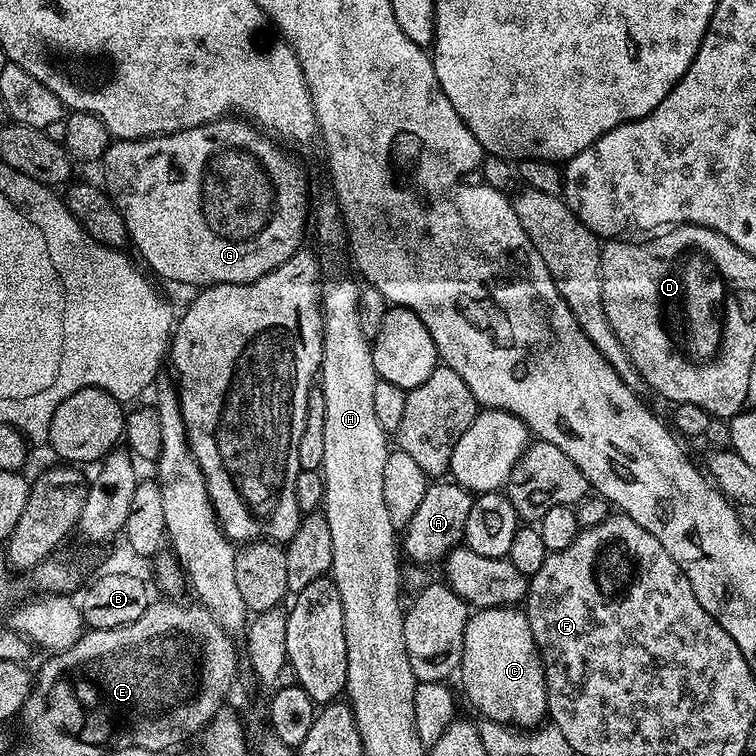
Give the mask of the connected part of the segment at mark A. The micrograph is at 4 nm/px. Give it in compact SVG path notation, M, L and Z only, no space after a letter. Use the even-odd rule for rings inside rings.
M444 482L429 483L421 505L418 510L414 510L410 522L402 528L403 555L407 559L409 556L416 564L439 565L464 539L466 517L470 515L473 493L455 482L440 483Z

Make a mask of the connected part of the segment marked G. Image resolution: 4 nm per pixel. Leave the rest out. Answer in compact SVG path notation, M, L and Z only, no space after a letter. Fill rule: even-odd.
M221 118L219 120L211 120L209 124L202 126L194 126L187 128L181 132L170 132L162 136L147 136L145 140L116 140L109 143L108 149L104 152L102 166L104 166L104 180L102 179L103 187L108 193L108 197L116 204L117 210L122 214L122 218L126 222L126 230L131 247L136 247L140 251L140 256L161 276L164 280L177 280L180 284L196 284L195 286L211 286L213 284L249 284L258 278L262 278L266 274L270 274L270 270L274 270L278 266L282 266L282 262L286 262L295 252L301 251L304 240L304 227L307 226L308 220L310 224L310 208L308 212L308 176L304 173L304 168L292 156L287 156L283 152L285 149L271 135L265 134L255 124L243 118Z

